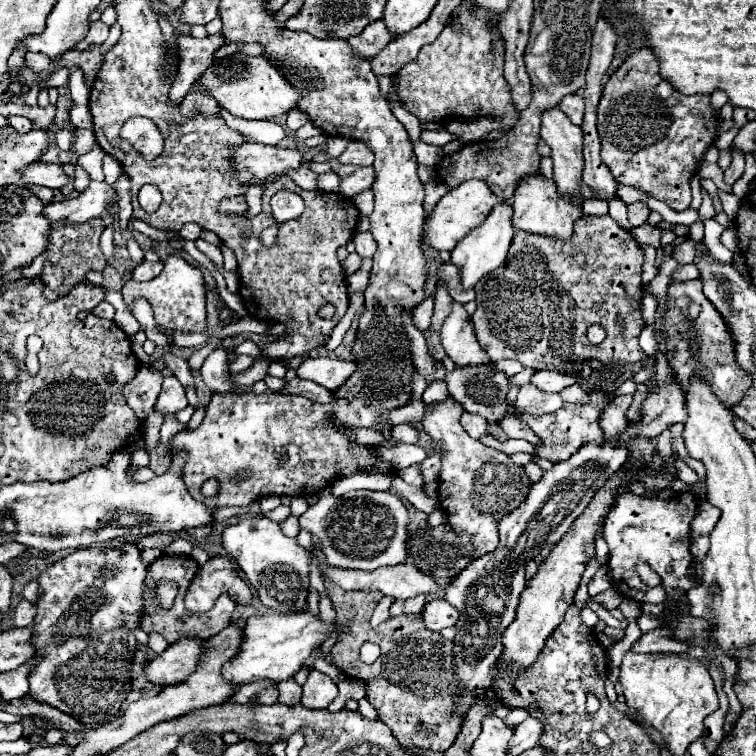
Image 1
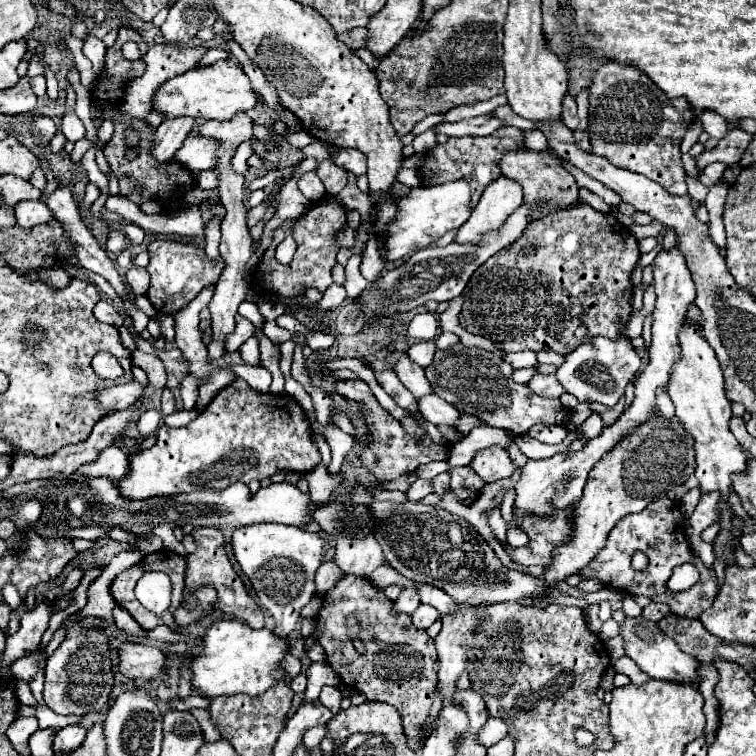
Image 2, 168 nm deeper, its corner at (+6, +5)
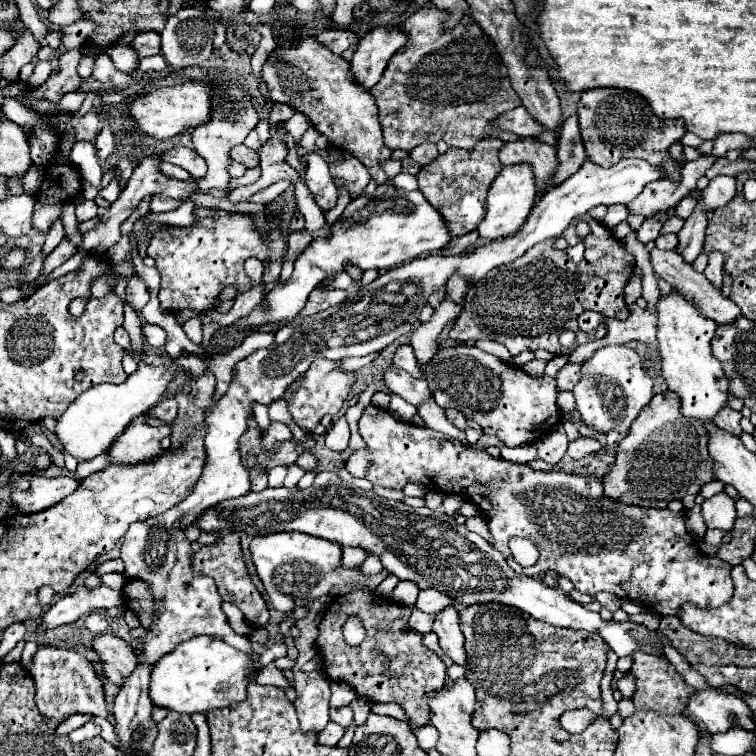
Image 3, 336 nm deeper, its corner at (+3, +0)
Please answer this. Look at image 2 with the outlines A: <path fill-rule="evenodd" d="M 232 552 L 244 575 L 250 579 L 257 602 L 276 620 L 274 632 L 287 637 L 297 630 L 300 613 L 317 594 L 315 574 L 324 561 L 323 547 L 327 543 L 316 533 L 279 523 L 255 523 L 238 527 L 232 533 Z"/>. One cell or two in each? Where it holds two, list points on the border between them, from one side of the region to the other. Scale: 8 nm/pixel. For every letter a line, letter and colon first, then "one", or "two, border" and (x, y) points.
A: one

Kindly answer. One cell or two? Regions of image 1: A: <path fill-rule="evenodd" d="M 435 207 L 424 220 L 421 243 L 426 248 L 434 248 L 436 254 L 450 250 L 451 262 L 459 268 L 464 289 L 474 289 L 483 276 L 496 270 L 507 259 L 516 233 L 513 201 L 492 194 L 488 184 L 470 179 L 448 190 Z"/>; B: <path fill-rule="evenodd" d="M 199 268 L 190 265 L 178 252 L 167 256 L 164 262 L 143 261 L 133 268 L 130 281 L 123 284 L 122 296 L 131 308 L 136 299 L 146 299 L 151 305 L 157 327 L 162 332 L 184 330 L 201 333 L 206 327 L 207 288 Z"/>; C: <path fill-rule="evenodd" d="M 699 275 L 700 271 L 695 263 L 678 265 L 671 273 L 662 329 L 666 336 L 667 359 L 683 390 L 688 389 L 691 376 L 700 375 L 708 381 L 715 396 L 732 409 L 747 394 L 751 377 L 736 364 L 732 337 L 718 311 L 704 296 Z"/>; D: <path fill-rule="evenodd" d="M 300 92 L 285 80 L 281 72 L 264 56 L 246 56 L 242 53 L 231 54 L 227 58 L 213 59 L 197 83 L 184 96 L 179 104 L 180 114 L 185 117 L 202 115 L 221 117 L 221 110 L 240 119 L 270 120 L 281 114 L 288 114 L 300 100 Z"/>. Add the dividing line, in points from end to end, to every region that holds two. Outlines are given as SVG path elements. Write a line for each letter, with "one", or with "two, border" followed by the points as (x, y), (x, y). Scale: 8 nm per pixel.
A: two, border (506, 200), (499, 202), (450, 250)
B: two, border (163, 262), (159, 273), (148, 281), (138, 282), (131, 279)
C: two, border (698, 279), (684, 281), (670, 283)
D: two, border (197, 83), (195, 87), (209, 94), (220, 110)

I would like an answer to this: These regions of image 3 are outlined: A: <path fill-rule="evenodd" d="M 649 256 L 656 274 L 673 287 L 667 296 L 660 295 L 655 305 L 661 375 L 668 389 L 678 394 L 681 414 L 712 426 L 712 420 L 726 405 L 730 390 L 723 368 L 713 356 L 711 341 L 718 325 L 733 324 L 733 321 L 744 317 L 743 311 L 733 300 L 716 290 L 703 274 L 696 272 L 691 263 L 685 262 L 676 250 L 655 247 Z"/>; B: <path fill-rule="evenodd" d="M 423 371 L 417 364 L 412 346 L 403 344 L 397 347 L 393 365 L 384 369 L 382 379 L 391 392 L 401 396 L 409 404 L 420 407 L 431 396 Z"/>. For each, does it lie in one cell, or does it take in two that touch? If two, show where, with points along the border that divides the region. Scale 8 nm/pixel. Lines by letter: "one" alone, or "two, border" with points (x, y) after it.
A: two, border (673, 287), (679, 289), (705, 315), (718, 324)
B: two, border (393, 365), (405, 369), (415, 377), (423, 377)

